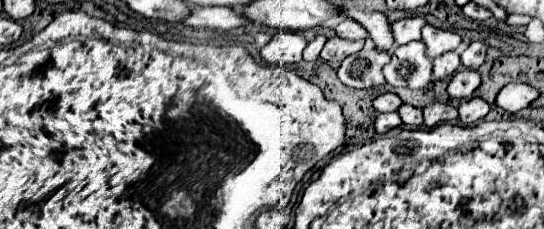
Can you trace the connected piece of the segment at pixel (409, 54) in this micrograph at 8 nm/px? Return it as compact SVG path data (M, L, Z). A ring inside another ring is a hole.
M414 41L398 47L392 61L384 65L384 77L392 87L424 89L432 81L432 59L426 55L426 45Z

